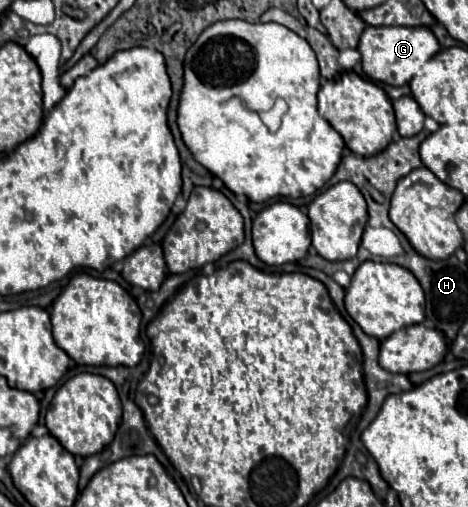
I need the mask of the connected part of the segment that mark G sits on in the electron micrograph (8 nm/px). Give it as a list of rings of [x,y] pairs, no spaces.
[[[366,26],[358,52],[362,54],[362,70],[368,78],[392,86],[408,84],[414,74],[440,50],[440,44],[428,26]]]

